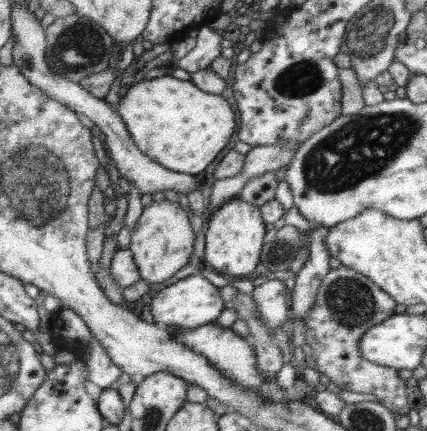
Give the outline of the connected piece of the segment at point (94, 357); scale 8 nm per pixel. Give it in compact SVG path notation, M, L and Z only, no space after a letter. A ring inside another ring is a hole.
M93 338L89 343L90 357L86 361L88 366L88 381L100 388L110 388L122 374L122 370L112 362L102 345Z

